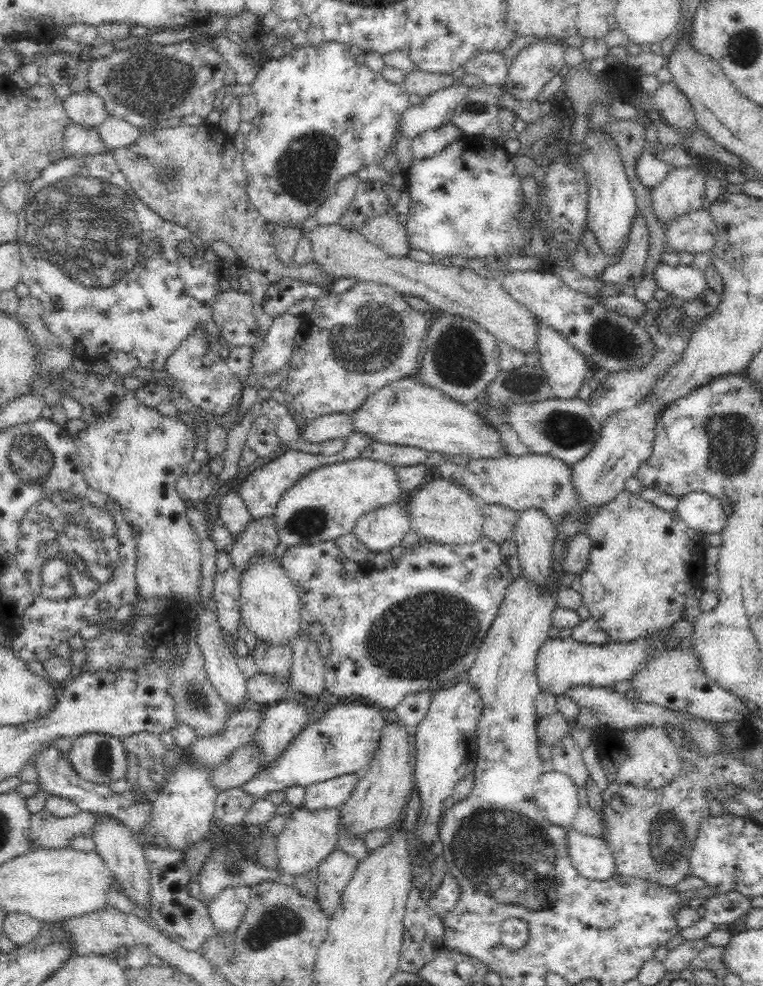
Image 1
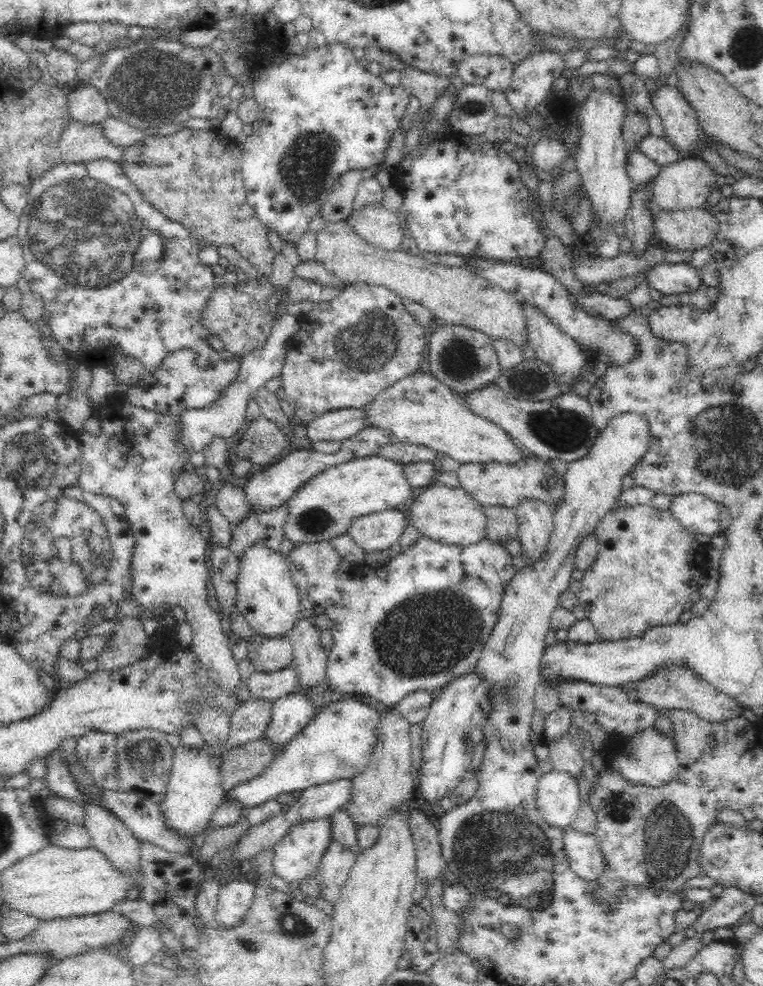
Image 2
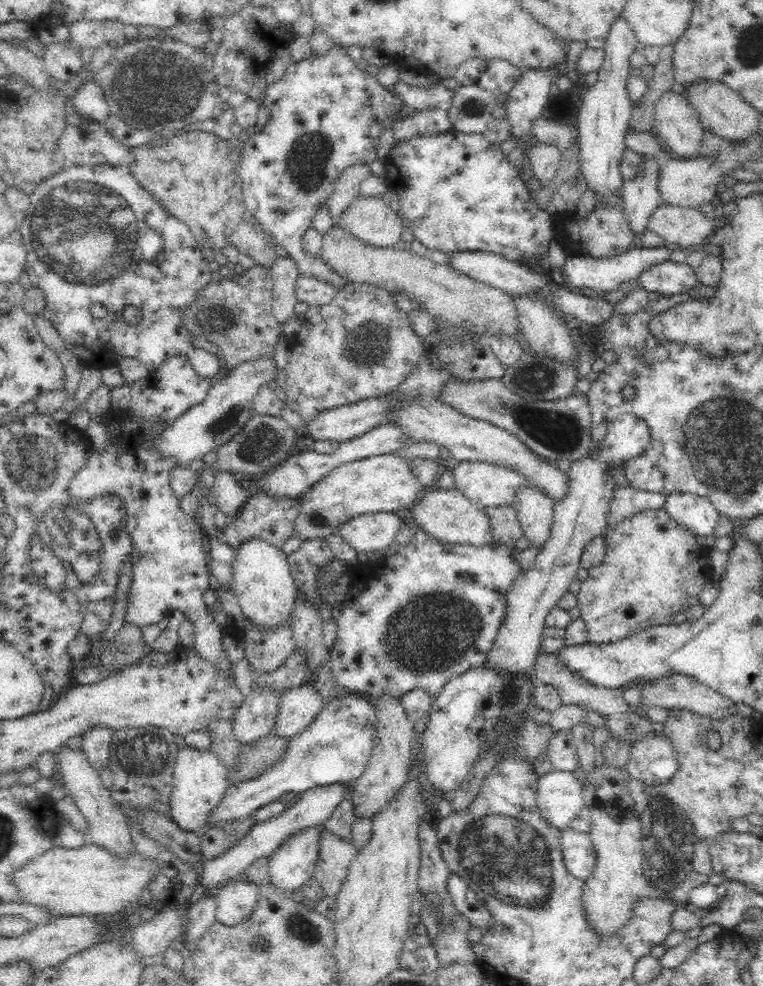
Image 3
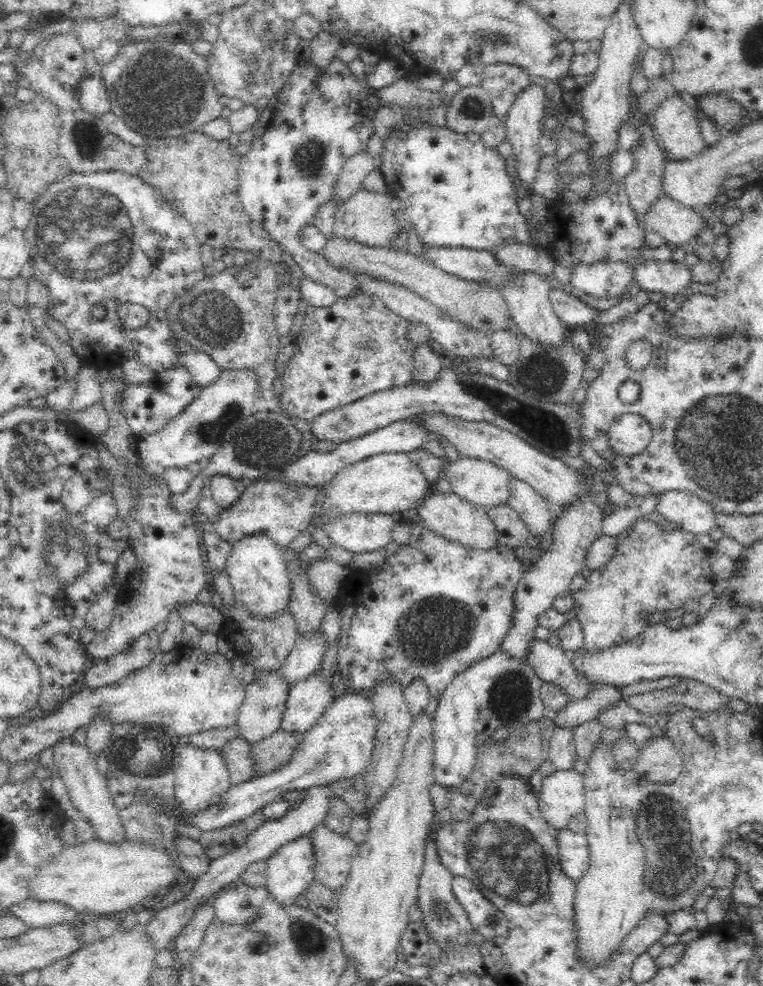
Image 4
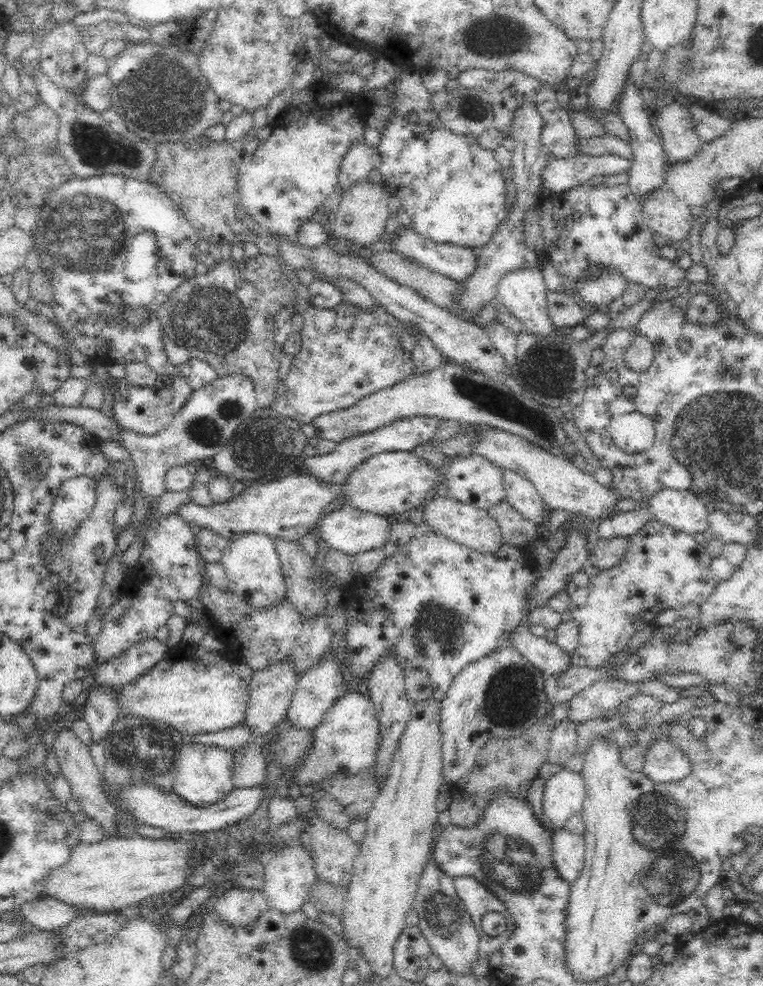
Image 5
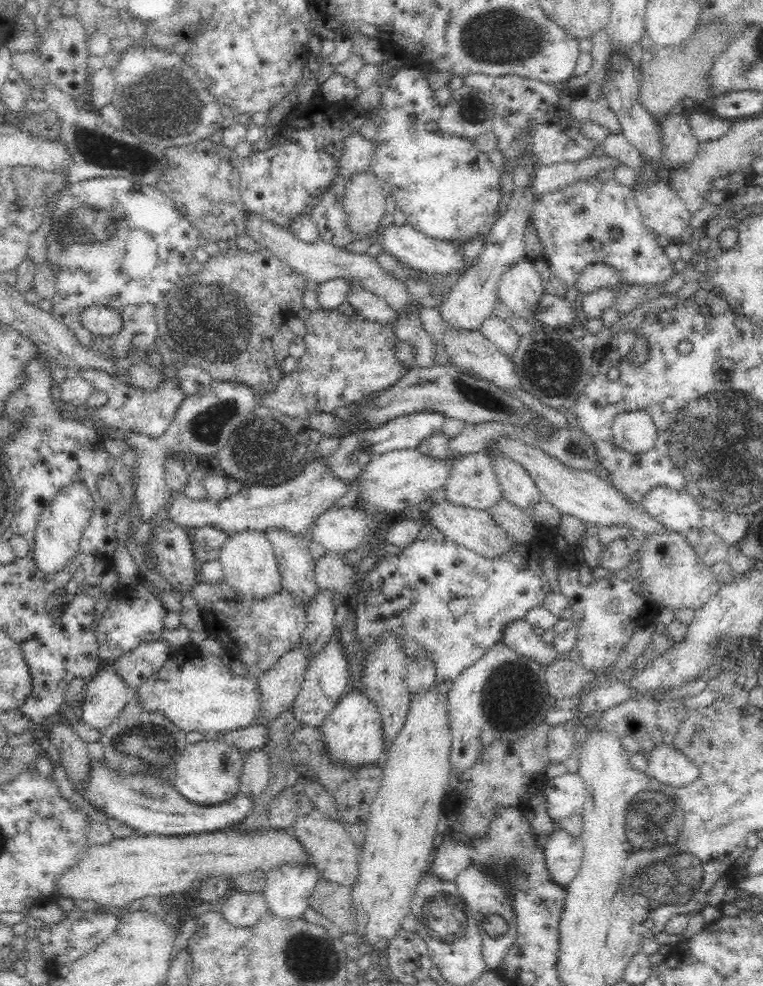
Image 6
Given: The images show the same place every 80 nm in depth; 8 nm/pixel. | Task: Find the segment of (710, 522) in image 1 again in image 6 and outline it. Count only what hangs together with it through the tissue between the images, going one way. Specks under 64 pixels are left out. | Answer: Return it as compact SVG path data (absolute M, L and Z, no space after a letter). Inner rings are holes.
M666 486L652 488L641 501L650 517L666 526L668 531L688 531L703 528L704 506L685 490L673 490Z

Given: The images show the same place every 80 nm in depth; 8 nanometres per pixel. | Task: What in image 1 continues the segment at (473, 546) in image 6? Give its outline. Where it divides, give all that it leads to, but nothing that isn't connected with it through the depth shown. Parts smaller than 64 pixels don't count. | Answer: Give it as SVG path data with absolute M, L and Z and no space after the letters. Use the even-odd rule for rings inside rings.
M443 478L424 482L412 494L408 504L411 530L434 543L448 545L468 545L483 537L484 516L482 503L468 493L462 486Z

